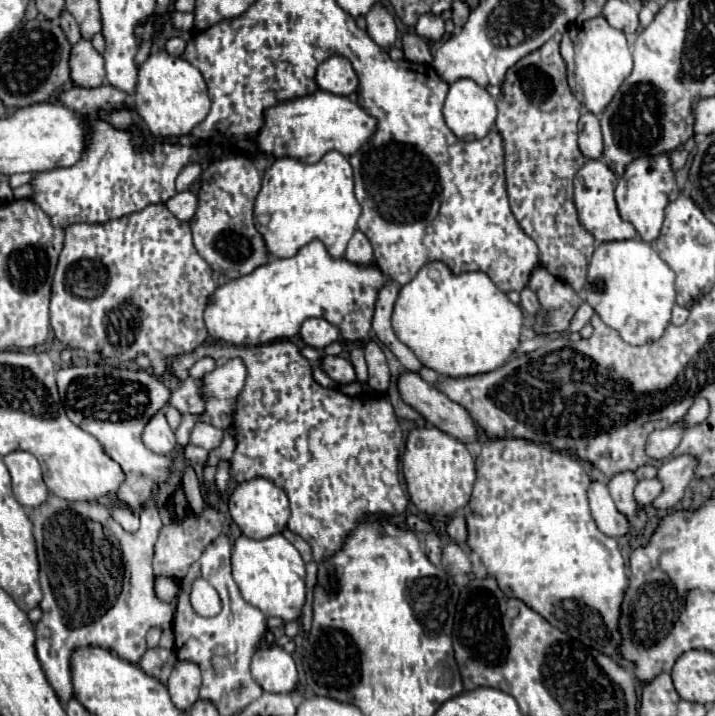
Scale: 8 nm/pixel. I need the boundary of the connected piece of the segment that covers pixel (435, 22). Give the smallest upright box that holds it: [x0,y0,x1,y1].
[415,14,445,40]

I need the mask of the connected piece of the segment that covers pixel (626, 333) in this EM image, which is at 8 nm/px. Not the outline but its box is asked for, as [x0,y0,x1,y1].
[583,240,675,346]

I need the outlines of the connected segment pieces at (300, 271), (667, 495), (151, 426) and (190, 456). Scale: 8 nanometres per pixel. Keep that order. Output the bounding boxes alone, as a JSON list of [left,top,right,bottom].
[[203,240,387,346],[653,456,697,508],[143,412,175,454],[183,446,207,464]]

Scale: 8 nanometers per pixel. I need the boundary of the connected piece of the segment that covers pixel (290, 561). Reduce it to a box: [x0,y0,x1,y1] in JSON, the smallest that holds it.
[231,534,305,622]

